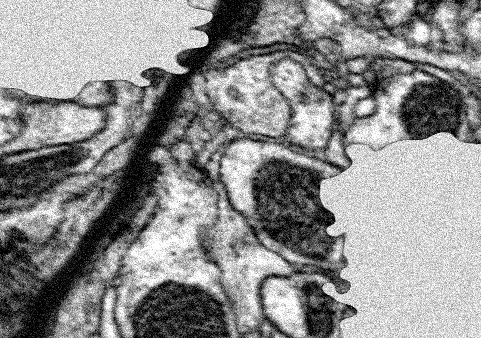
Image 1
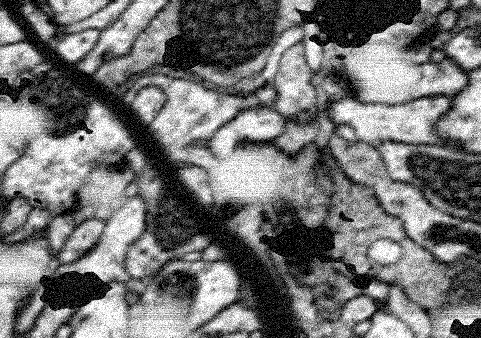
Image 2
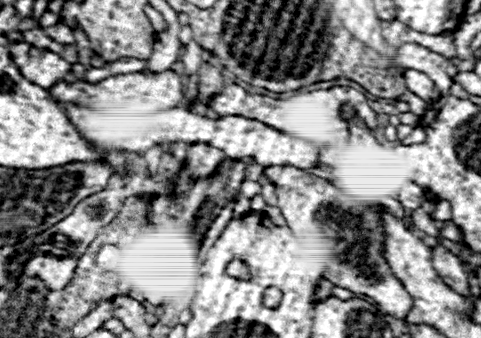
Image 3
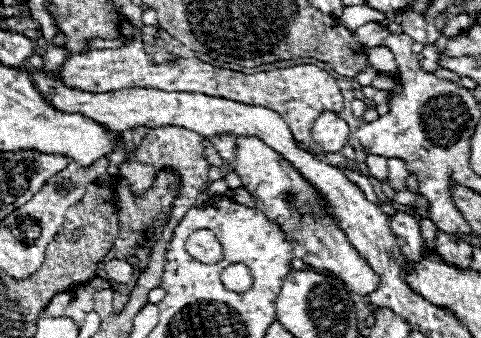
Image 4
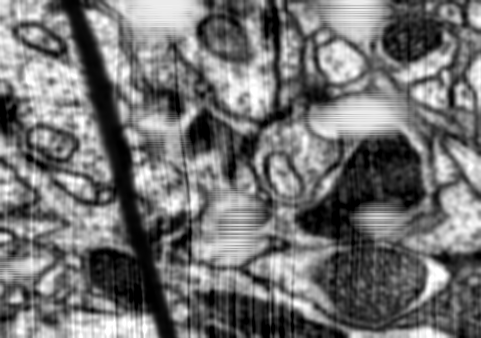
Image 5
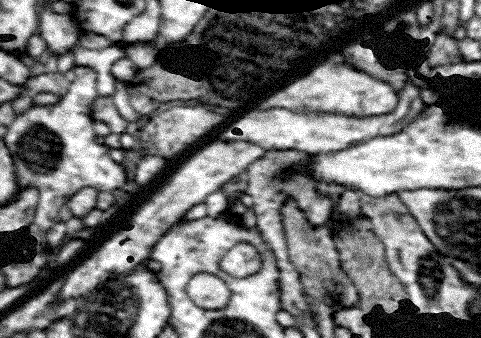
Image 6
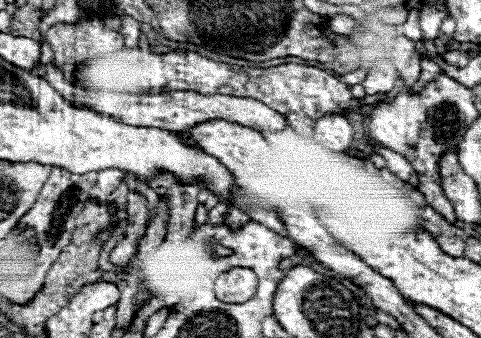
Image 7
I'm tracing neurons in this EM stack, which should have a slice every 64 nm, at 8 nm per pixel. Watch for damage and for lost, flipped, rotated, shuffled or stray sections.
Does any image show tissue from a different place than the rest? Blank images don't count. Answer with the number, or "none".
5

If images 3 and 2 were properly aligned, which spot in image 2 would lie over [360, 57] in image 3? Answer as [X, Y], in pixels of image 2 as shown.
[144, 43]

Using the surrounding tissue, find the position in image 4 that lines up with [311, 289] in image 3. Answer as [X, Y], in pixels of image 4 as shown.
[275, 266]

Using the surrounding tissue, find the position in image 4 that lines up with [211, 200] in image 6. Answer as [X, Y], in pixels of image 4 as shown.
[241, 191]

